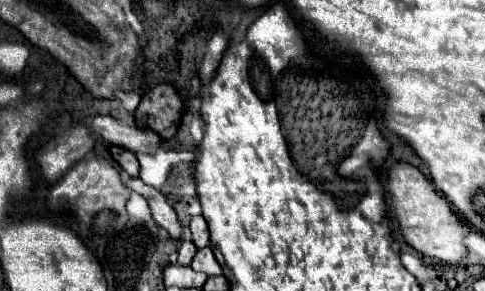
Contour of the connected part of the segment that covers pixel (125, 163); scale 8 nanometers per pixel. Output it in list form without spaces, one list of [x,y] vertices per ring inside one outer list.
[[[115,149],[113,151],[113,159],[119,163],[119,167],[123,169],[123,171],[127,171],[131,177],[137,177],[139,175],[139,161],[137,161],[137,157],[131,153],[131,151],[127,151],[127,149]]]

